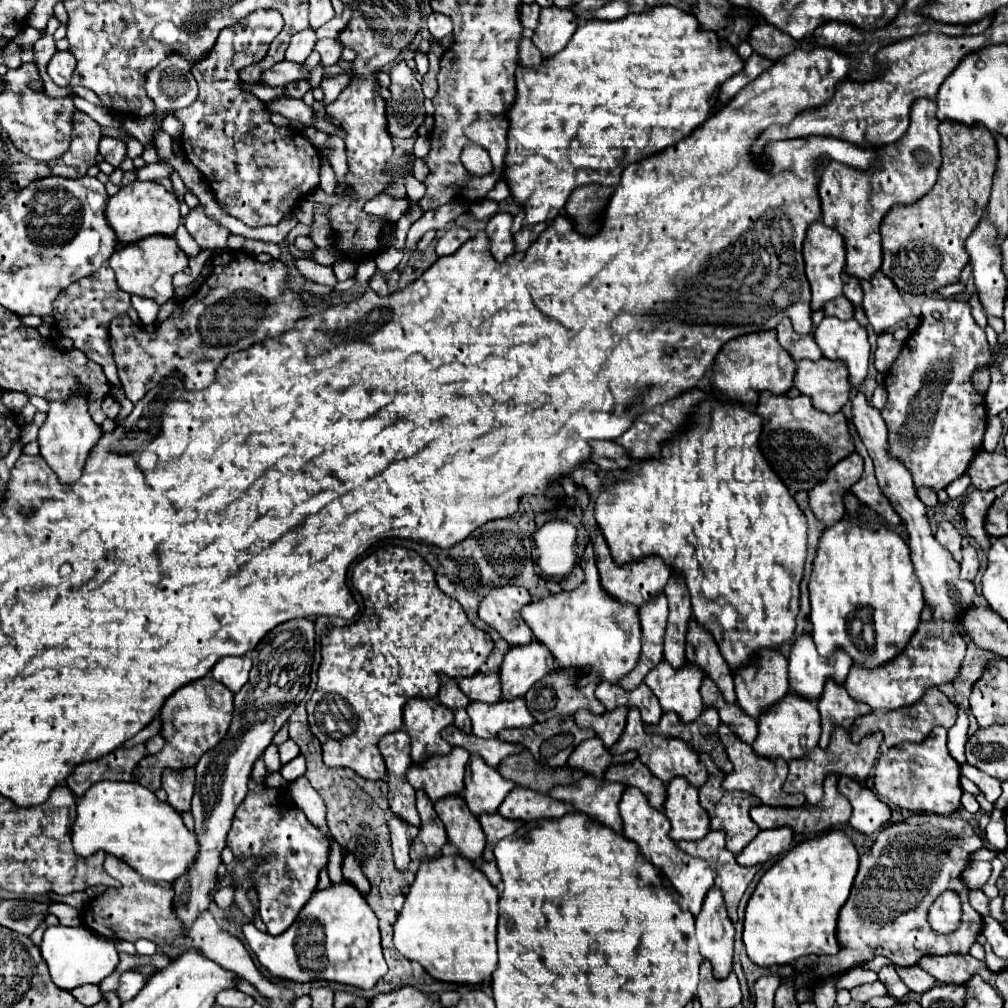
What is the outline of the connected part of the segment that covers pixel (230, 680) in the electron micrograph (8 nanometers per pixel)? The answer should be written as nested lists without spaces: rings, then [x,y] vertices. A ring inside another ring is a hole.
[[[247,656],[223,658],[221,662],[215,664],[211,676],[215,676],[215,680],[227,686],[231,692],[239,692],[249,678],[249,670],[251,670],[251,660]]]

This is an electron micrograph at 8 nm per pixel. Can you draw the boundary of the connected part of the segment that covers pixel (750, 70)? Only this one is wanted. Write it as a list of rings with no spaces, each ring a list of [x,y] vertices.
[[[753,52],[753,56],[751,56],[749,60],[745,60],[745,66],[743,66],[741,74],[747,76],[749,80],[755,80],[755,78],[757,78],[761,72],[765,72],[771,64],[773,64],[771,60],[767,60],[767,58],[763,58],[763,56],[759,56],[759,54]]]

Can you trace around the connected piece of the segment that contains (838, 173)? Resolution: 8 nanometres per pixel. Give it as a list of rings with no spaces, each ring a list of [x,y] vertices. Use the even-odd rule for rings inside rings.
[[[919,98],[911,110],[909,130],[901,140],[889,146],[877,148],[877,160],[871,170],[853,170],[841,162],[827,162],[819,178],[821,220],[839,230],[847,244],[845,272],[857,278],[871,278],[881,268],[881,234],[879,226],[883,216],[893,204],[909,204],[919,200],[937,182],[941,168],[941,138],[937,132],[939,120],[935,116],[937,106],[933,100]]]

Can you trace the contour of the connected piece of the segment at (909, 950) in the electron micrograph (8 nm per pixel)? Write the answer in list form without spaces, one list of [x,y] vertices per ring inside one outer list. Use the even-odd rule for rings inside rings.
[[[915,814],[903,822],[887,824],[881,828],[877,842],[869,852],[861,856],[859,872],[855,876],[851,894],[841,908],[837,918],[837,942],[841,942],[841,950],[837,956],[819,956],[811,970],[811,982],[823,982],[825,978],[833,978],[845,974],[857,964],[867,964],[875,956],[885,956],[893,966],[915,966],[927,954],[967,954],[977,934],[983,930],[983,918],[977,914],[969,900],[969,888],[961,880],[961,872],[969,864],[969,856],[983,846],[983,840],[975,834],[975,830],[955,816],[937,816],[937,814]],[[945,890],[953,890],[961,898],[961,924],[951,934],[939,934],[927,922],[927,912],[939,894]],[[937,948],[959,948],[961,952],[937,952]]]

